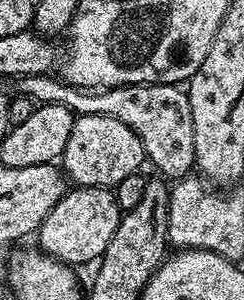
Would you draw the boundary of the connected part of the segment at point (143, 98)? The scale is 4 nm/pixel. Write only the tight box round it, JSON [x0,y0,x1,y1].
[53,83,196,180]

